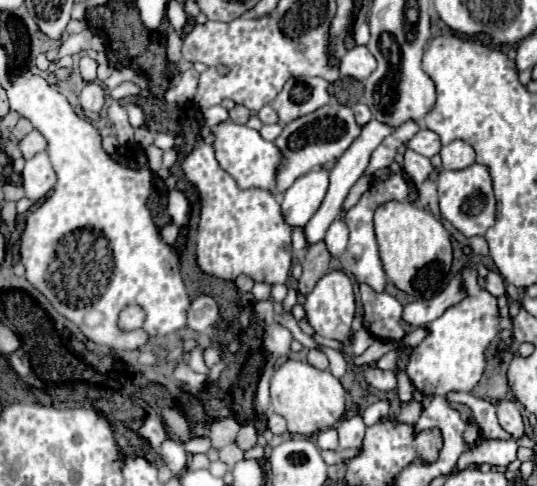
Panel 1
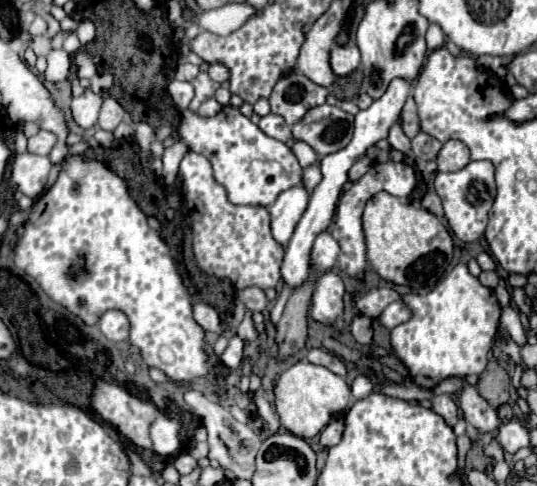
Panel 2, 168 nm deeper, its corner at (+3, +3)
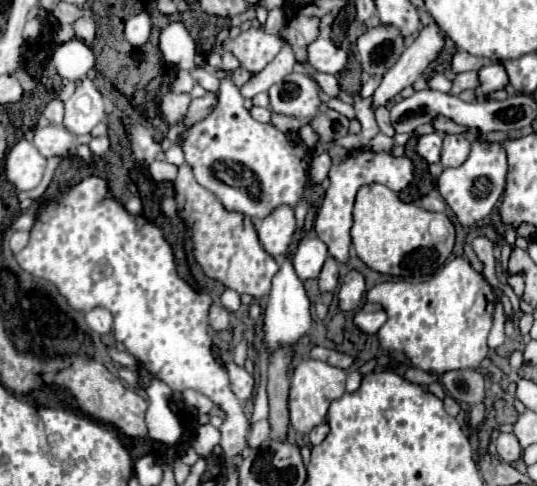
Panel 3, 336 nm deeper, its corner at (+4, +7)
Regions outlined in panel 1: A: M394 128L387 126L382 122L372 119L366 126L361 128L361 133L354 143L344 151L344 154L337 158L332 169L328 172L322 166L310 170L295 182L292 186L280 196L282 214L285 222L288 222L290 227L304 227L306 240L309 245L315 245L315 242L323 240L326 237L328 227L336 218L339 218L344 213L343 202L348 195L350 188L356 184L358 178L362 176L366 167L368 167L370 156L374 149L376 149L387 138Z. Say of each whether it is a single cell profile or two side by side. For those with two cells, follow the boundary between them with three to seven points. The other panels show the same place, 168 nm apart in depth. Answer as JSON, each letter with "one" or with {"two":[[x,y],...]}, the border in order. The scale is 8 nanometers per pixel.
{"A":{"two":[[330,171],[328,174],[328,187],[324,197],[315,212],[305,223],[305,227]]}}

